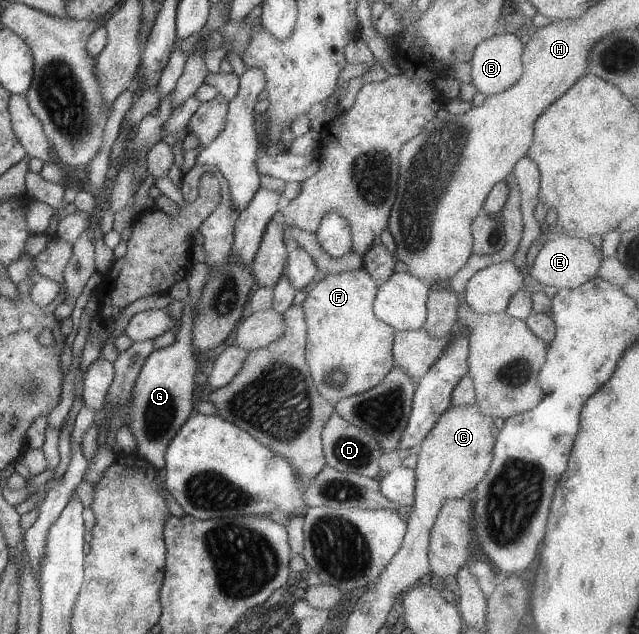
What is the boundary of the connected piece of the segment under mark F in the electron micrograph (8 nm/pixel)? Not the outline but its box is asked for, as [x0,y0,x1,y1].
[300,268,395,408]

